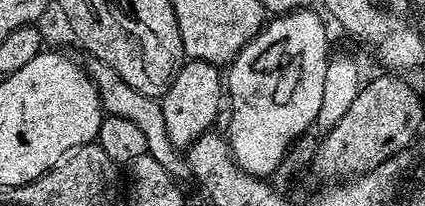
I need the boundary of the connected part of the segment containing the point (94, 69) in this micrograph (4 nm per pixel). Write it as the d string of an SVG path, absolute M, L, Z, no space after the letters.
M91 57L86 60L85 66L101 97L104 112L117 117L125 117L125 121L133 121L133 125L137 125L137 129L141 129L141 133L145 136L147 154L156 158L161 168L167 170L174 180L190 180L192 174L187 167L186 158L181 154L180 148L175 147L173 141L169 141L169 133L165 129L162 102L156 96L137 93L137 89L133 89L133 85L129 85L129 81L124 81L121 73L117 73L117 69L113 69L113 65L105 65L105 61Z

